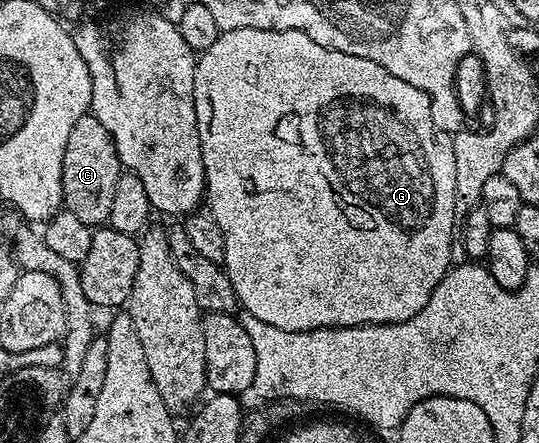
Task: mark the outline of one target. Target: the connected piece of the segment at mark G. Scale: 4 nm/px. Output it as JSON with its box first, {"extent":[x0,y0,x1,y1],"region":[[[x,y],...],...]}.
{"extent":[193,29,457,331],"region":[[[234,29],[228,33],[220,32],[213,47],[202,50],[195,62],[193,75],[193,99],[197,111],[197,131],[201,135],[201,155],[203,156],[203,170],[205,171],[205,201],[212,215],[217,219],[217,227],[225,231],[225,259],[223,268],[233,283],[233,291],[237,295],[240,306],[249,315],[261,319],[261,323],[269,323],[269,327],[281,327],[281,331],[313,331],[314,329],[328,329],[329,327],[357,327],[358,325],[392,325],[401,323],[405,319],[413,319],[425,303],[433,295],[437,283],[452,268],[451,245],[457,239],[457,218],[455,216],[455,180],[457,171],[453,164],[452,134],[441,131],[433,123],[429,95],[425,91],[417,91],[410,83],[397,79],[397,75],[389,75],[385,67],[373,63],[373,59],[361,59],[361,55],[345,55],[345,51],[326,49],[321,43],[313,43],[309,35],[301,31],[281,31],[280,29]]]}

